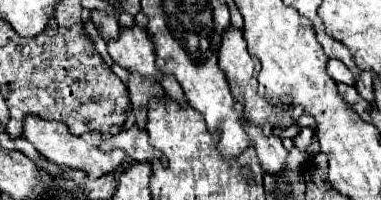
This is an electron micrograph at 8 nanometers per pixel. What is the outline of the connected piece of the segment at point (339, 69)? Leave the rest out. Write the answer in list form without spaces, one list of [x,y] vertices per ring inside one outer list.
[[[329,59],[328,74],[330,74],[336,82],[348,84],[348,86],[354,86],[356,83],[351,71],[348,70],[342,62],[336,59]]]

